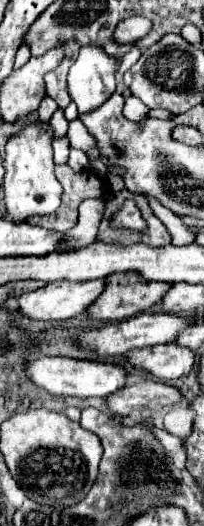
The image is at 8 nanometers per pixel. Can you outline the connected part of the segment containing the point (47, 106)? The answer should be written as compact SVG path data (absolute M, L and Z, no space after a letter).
M44 95L44 99L40 101L40 107L38 107L38 115L42 117L42 113L44 113L44 121L48 121L52 117L52 111L56 111L56 107L58 105L48 95Z

